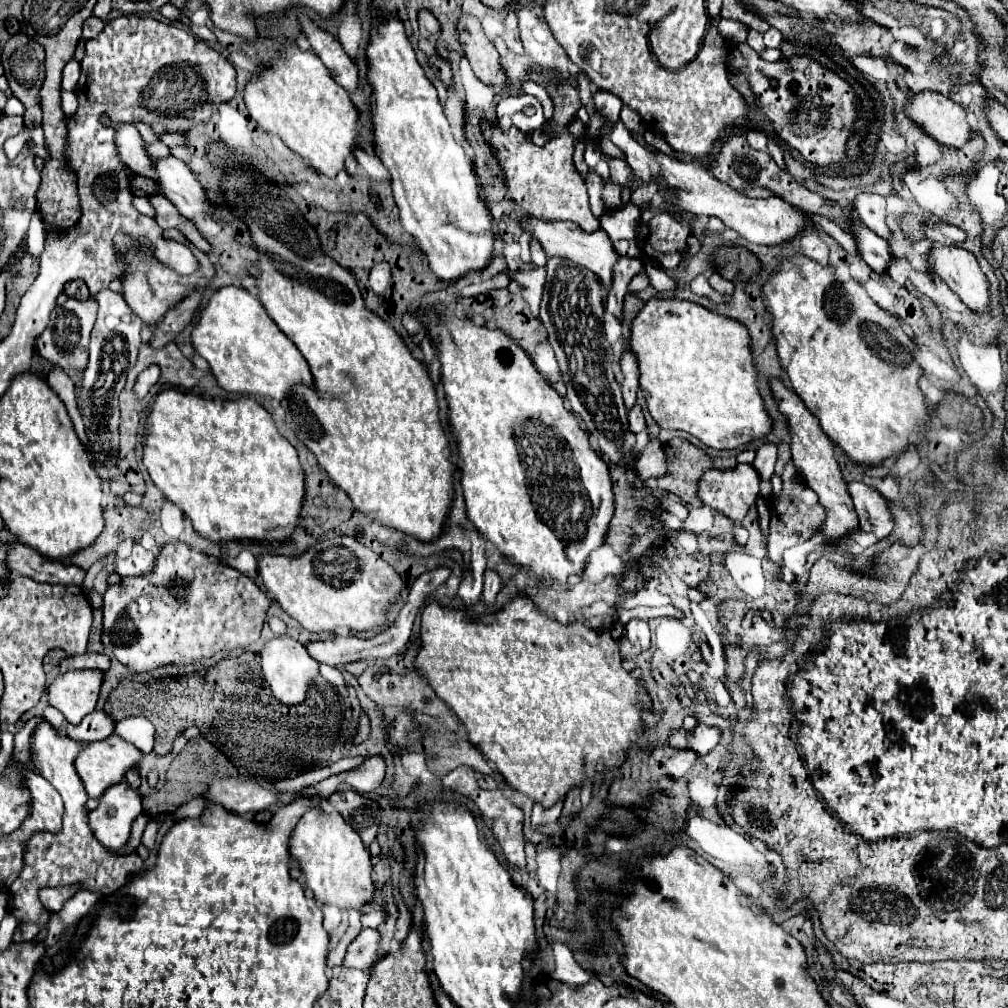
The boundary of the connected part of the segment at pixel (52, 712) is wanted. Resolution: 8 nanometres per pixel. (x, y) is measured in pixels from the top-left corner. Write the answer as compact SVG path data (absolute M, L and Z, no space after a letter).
M50 705L44 710L42 714L43 721L49 722L60 733L63 729L65 718L63 714L51 707Z

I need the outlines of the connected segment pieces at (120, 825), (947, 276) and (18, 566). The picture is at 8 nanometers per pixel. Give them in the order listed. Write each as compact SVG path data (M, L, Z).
M123 779L117 785L111 785L99 799L99 805L89 813L89 827L95 835L95 839L107 847L107 849L121 849L129 841L133 819L143 811L141 807L141 795L139 791L131 789L129 783Z
M933 241L931 245L931 257L933 257L933 273L949 285L949 289L973 311L987 311L989 303L989 281L981 273L977 259L973 253L965 251L957 245L941 245L939 241Z
M23 543L13 545L13 557L9 557L9 567L13 569L13 573L33 577L39 583L81 585L83 577L85 577L83 569L79 569L75 565L65 567L61 561L53 561Z

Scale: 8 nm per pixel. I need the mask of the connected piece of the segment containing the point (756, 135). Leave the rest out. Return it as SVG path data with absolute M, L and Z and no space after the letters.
M753 126L752 129L749 129L746 139L749 146L753 147L753 149L759 151L767 150L767 136L761 127Z

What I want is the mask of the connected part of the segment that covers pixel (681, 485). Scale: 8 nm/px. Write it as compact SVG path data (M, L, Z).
M671 439L665 445L667 457L667 471L665 475L657 477L659 489L677 495L691 507L703 507L703 501L697 495L697 483L705 469L727 471L737 467L735 457L709 457L705 451L697 449L685 439Z

